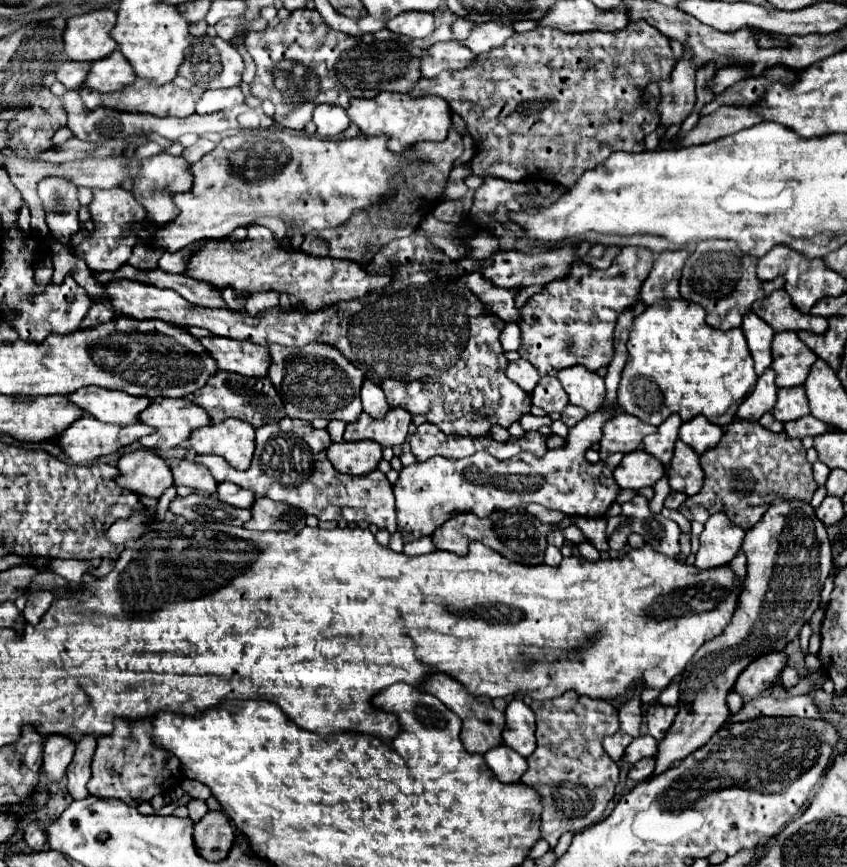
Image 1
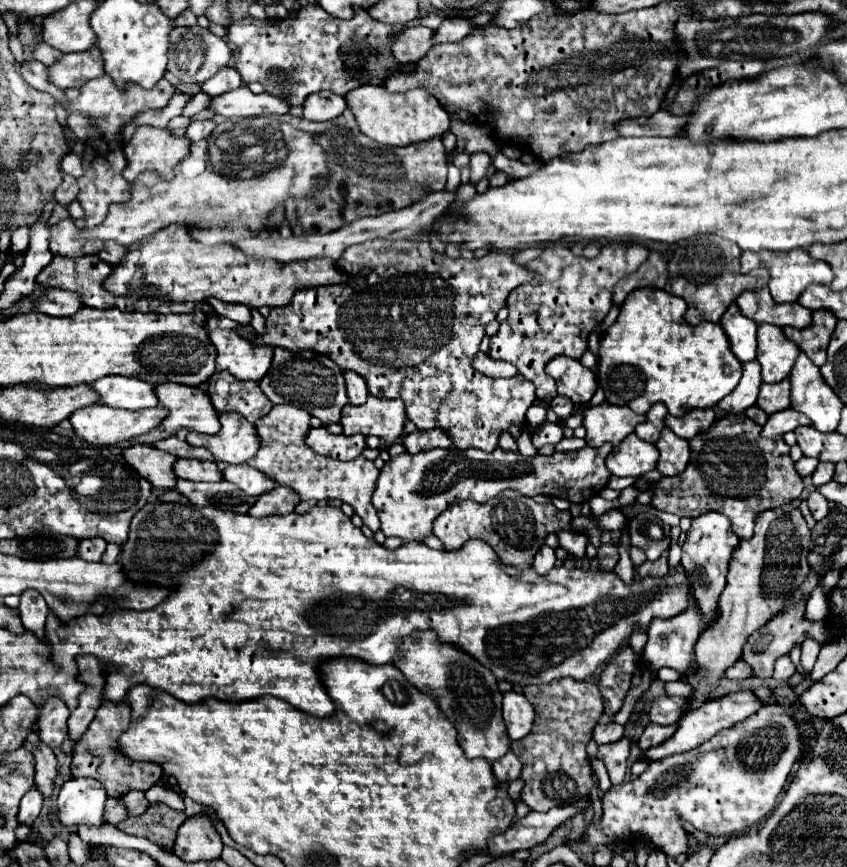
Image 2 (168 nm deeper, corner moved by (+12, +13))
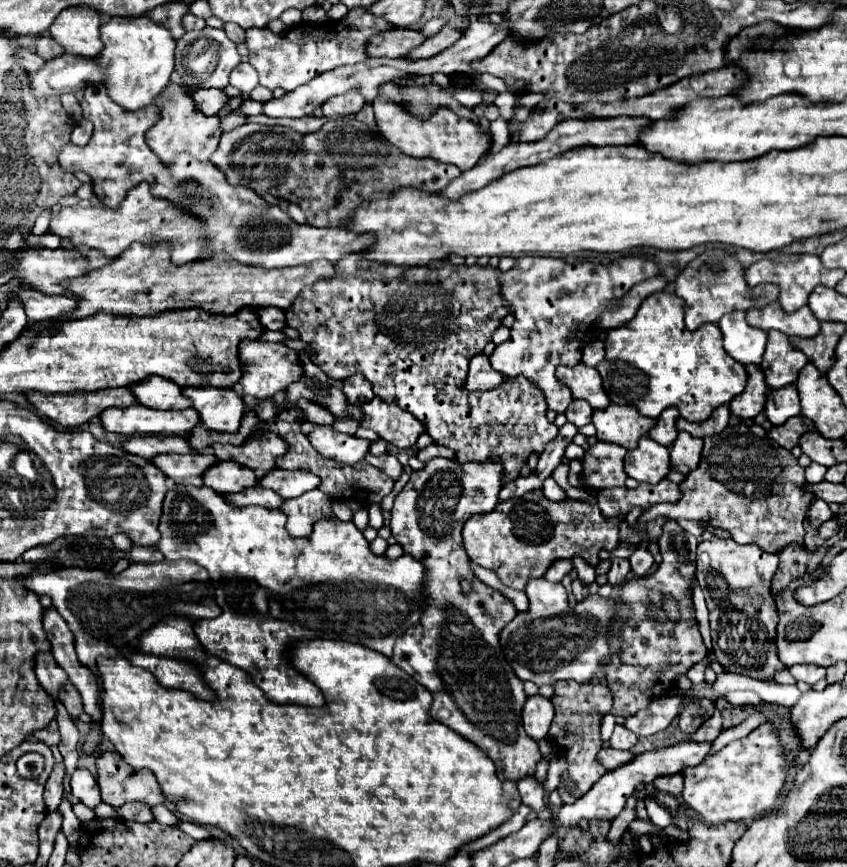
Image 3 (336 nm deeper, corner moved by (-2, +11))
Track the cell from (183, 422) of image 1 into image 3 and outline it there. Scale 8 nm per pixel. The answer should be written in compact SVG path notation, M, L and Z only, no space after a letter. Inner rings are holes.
M201 386L183 388L185 396L193 400L193 408L201 416L201 424L215 432L237 432L245 414L243 398L229 388Z

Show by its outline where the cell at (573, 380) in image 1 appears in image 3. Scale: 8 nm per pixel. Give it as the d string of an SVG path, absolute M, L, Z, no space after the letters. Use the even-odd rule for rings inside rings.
M583 362L575 366L559 366L557 368L557 380L565 386L569 386L573 398L577 400L587 400L591 408L607 408L609 398L603 390L601 376L595 372L595 368L585 366Z

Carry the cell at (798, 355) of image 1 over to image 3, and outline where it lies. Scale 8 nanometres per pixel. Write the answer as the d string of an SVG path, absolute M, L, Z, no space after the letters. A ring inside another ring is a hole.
M767 332L767 350L763 354L761 370L765 374L765 382L769 388L783 388L795 384L799 370L807 364L807 356L803 352L791 348L789 338L783 332Z

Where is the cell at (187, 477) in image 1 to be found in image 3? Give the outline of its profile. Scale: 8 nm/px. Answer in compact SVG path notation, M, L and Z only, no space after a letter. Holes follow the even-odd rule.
M217 462L209 468L203 476L203 484L213 488L215 492L229 494L229 492L243 492L243 488L259 486L259 478L253 470L243 468L235 462Z

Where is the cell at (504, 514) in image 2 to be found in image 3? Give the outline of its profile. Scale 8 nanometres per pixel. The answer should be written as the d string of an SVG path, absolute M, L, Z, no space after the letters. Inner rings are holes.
M533 490L521 498L499 502L497 508L489 514L471 516L463 528L463 546L475 564L487 570L493 570L505 586L525 590L527 582L531 578L541 578L555 560L561 560L561 558L571 560L573 556L581 556L587 564L597 566L601 562L599 558L601 550L611 552L619 546L619 520L617 522L611 518L605 520L599 508L591 502L571 500L571 498L563 502L551 502L543 496L543 490Z

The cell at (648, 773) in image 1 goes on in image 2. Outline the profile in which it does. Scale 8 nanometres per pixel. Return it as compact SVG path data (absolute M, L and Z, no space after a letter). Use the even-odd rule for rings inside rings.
M647 724L641 738L637 740L637 746L641 752L653 748L653 746L659 746L661 742L665 742L667 738L671 738L677 730L677 724L673 726L659 726L659 724Z

